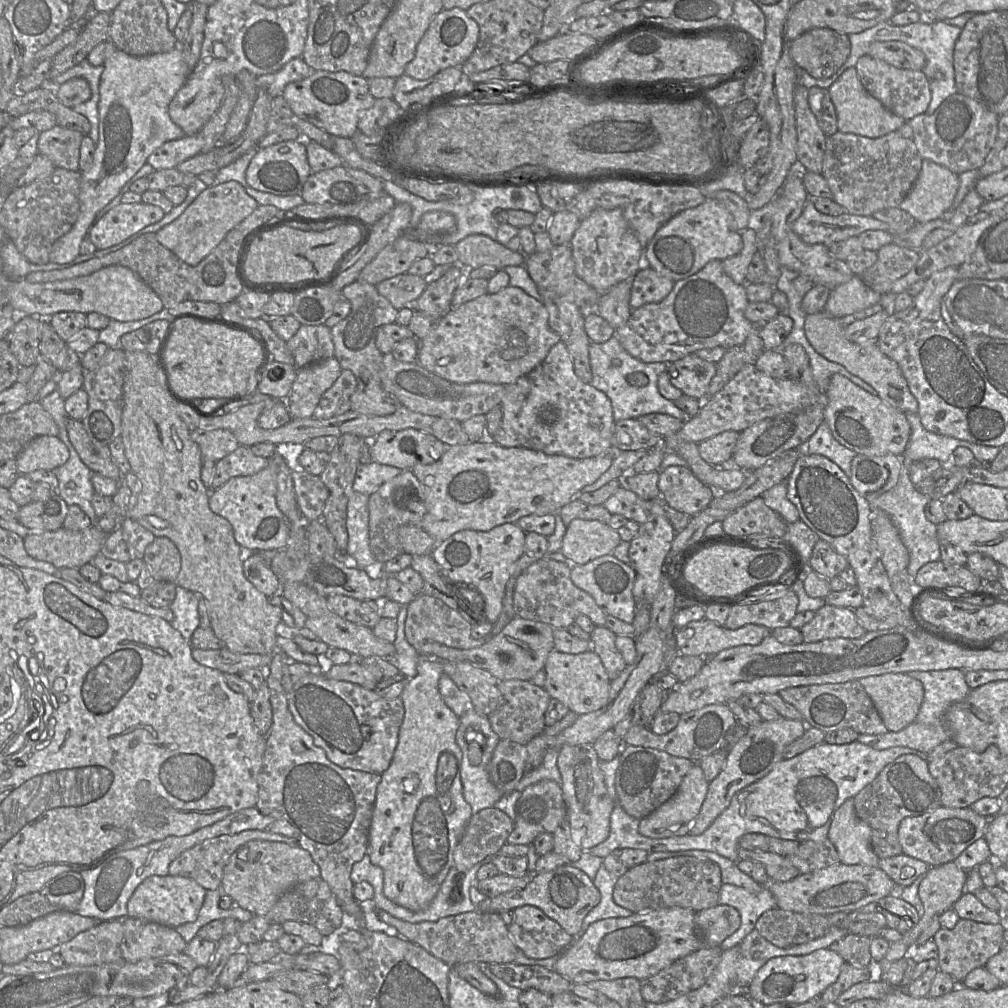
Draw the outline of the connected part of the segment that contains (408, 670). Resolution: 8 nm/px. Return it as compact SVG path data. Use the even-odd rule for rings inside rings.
M403 606L397 621L397 634L394 641L395 653L389 657L392 663L401 674L407 678L414 678L417 675L417 664L421 655L409 644L405 636L405 620L407 616L407 606Z

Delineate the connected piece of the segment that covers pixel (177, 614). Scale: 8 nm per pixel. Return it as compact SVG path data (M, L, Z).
M177 585L175 599L169 608L174 614L170 625L190 643L193 632L199 626L198 598L195 592Z

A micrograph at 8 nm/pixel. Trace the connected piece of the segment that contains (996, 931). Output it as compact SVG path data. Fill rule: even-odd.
M960 919L952 929L941 927L934 935L938 947L939 970L949 974L960 985L974 969L985 967L988 960L1002 950L1004 928L999 924L986 924Z

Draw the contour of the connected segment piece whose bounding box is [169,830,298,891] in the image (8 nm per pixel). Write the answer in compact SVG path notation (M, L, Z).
M245 830L233 835L220 835L206 839L200 844L184 851L169 866L169 875L191 878L199 885L208 890L221 889L224 868L231 855L245 843L251 840L265 840L273 842L284 842L288 845L298 845L297 839L269 832L268 830Z

